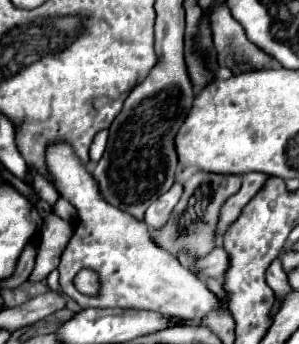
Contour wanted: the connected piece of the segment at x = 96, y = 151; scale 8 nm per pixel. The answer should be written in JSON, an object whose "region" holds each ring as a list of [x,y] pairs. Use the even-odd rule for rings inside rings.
{"region":[[[102,130],[102,132],[96,134],[96,138],[92,142],[92,148],[90,148],[90,166],[94,166],[100,160],[102,152],[104,152],[104,146],[106,146],[106,140],[108,140],[108,130]]]}

